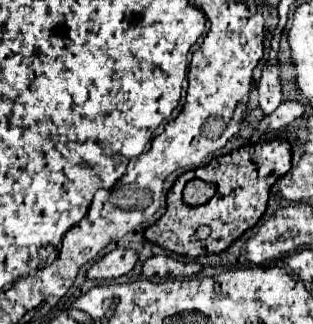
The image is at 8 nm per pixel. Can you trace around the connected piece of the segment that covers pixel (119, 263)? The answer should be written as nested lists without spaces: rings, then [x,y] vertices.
[[[113,249],[101,261],[97,261],[87,275],[91,279],[115,279],[129,273],[135,267],[137,259],[139,255],[133,249]]]

